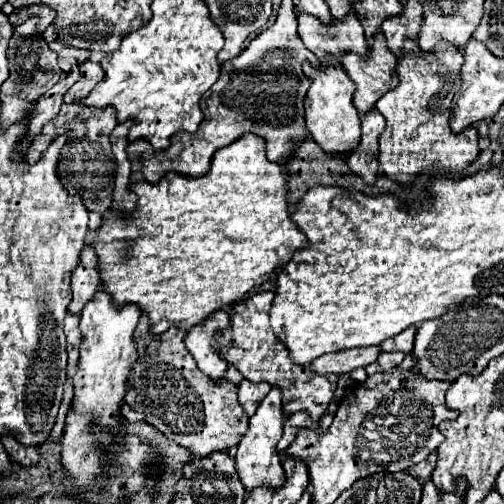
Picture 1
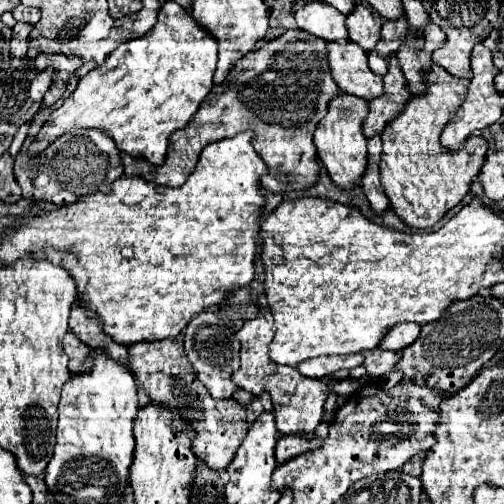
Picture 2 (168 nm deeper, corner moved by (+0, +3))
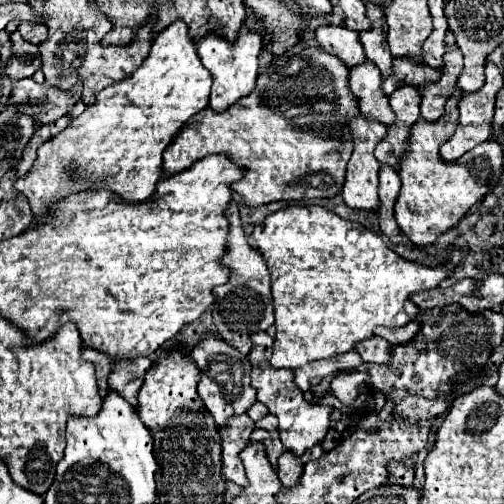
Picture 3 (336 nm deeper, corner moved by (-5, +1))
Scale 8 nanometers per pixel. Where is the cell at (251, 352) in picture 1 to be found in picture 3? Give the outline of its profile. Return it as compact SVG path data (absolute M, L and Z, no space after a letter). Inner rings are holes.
M268 333L254 335L252 351L248 355L252 363L252 387L256 389L256 399L264 403L272 415L278 417L278 429L280 429L280 439L284 443L284 449L302 455L306 449L320 445L324 441L330 427L332 407L308 403L302 391L294 385L292 369L274 369L272 365L268 365L270 353L272 353L272 337Z

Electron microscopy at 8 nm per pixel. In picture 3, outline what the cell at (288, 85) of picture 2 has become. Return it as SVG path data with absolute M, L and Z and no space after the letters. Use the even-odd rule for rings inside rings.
M306 47L302 55L290 59L290 67L280 73L260 75L254 91L238 99L228 111L214 113L212 109L204 109L196 113L164 151L164 175L176 175L206 155L224 153L246 169L246 175L236 181L236 193L248 207L274 201L332 199L342 193L346 163L352 155L352 135L346 125L350 125L358 113L358 97L348 87L346 65L342 65L338 57L330 57L324 49Z

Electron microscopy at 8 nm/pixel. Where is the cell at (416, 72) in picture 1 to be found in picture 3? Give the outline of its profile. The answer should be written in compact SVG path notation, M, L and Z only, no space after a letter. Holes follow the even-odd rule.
M456 91L450 97L444 109L444 117L438 119L436 123L428 123L424 119L414 123L410 131L410 141L408 141L410 143L408 153L404 153L402 163L400 163L402 189L396 201L396 223L400 231L416 247L428 247L436 241L438 235L456 227L458 221L466 217L472 207L476 207L488 193L494 191L494 187L500 183L500 177L502 177L502 147L496 141L490 141L490 171L488 173L482 167L478 169L478 175L474 177L468 171L468 167L460 163L442 161L438 149L444 141L448 141L448 135L452 135L456 129L458 99L460 99L460 91Z

